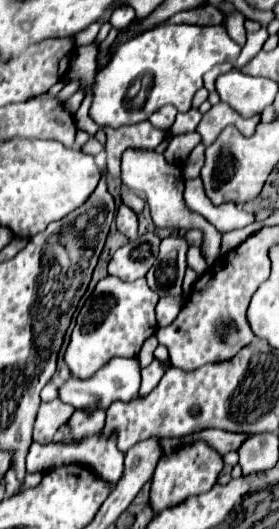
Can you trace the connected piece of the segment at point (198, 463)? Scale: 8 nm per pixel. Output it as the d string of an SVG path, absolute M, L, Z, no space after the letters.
M203 440L183 444L181 448L175 448L175 452L161 456L151 482L153 512L161 512L169 506L175 506L183 502L187 496L195 496L211 490L213 484L217 482L221 468L223 468L223 456L217 450L209 448L209 444L205 444Z

